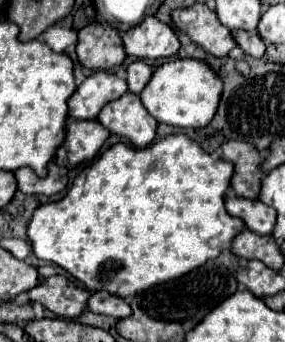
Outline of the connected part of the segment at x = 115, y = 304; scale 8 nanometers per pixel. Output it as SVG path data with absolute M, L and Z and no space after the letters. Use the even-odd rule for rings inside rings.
M107 291L93 293L87 301L87 309L99 315L111 315L115 319L125 319L131 315L131 307L121 297L109 295Z

